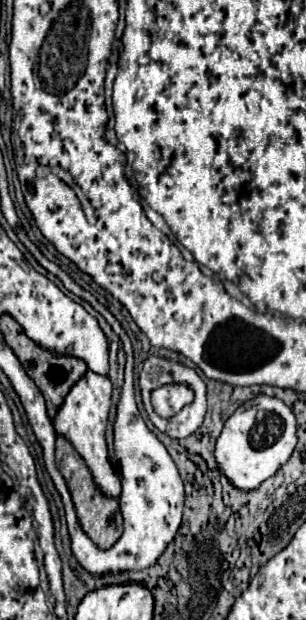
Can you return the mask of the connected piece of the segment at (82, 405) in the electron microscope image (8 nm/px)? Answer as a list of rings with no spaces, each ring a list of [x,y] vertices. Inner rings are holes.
[[[86,371],[84,377],[72,385],[72,389],[64,397],[64,403],[60,405],[60,409],[52,421],[54,421],[54,429],[58,431],[58,435],[64,435],[76,447],[76,451],[84,457],[100,491],[108,497],[118,497],[120,495],[120,477],[114,473],[112,465],[108,461],[108,447],[106,447],[106,437],[104,437],[106,425],[108,425],[110,397],[112,397],[110,379],[106,375]]]

